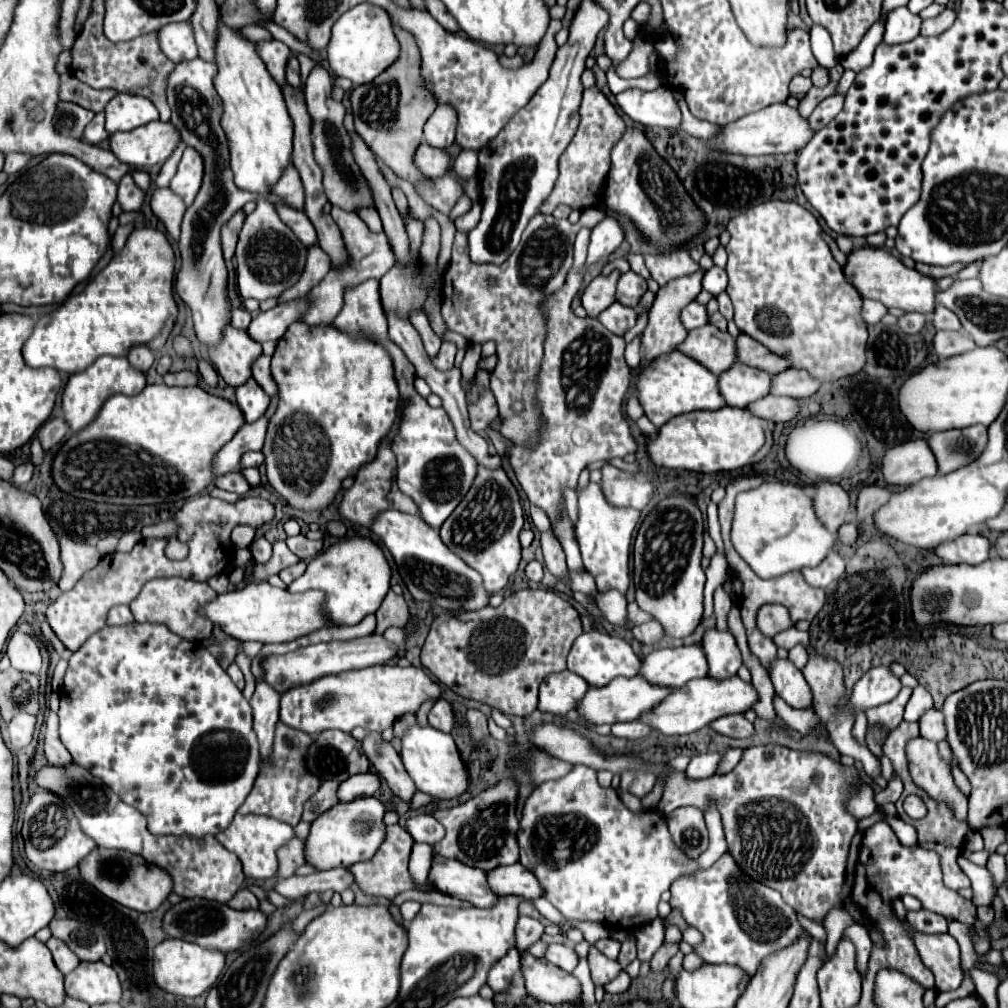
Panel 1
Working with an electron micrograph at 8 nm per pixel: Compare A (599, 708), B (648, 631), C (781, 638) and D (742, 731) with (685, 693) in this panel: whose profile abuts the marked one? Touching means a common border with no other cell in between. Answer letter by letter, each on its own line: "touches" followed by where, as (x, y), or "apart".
A: touches (658, 705)
B: apart
C: apart
D: touches (725, 716)

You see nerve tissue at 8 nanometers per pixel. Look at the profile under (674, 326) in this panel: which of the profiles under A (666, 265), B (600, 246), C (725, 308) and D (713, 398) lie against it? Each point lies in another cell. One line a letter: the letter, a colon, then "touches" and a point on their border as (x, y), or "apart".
A: touches (680, 277)
B: apart
C: apart
D: touches (659, 356)

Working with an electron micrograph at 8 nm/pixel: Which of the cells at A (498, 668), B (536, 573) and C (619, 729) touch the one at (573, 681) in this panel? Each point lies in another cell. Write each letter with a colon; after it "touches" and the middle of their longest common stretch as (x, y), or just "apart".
A: touches (542, 682)
B: apart
C: apart

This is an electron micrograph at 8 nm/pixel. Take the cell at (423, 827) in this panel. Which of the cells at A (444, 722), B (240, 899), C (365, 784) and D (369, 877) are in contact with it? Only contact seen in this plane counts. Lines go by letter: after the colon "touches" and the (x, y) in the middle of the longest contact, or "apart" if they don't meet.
A: apart
B: apart
C: apart
D: touches (408, 834)

